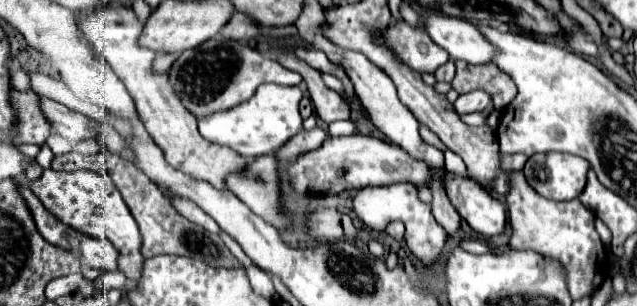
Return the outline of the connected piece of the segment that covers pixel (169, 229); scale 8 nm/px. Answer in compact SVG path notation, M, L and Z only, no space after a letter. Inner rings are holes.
M115 154L107 156L107 174L113 178L115 186L119 188L125 204L129 206L135 222L139 224L139 232L143 238L141 254L145 258L157 256L157 254L177 254L177 256L189 256L197 260L205 260L209 266L223 266L223 268L243 268L243 264L229 252L229 248L223 244L223 240L217 234L203 232L201 226L195 226L187 218L183 218L169 200L157 190L157 186L139 172L131 162L121 160Z

